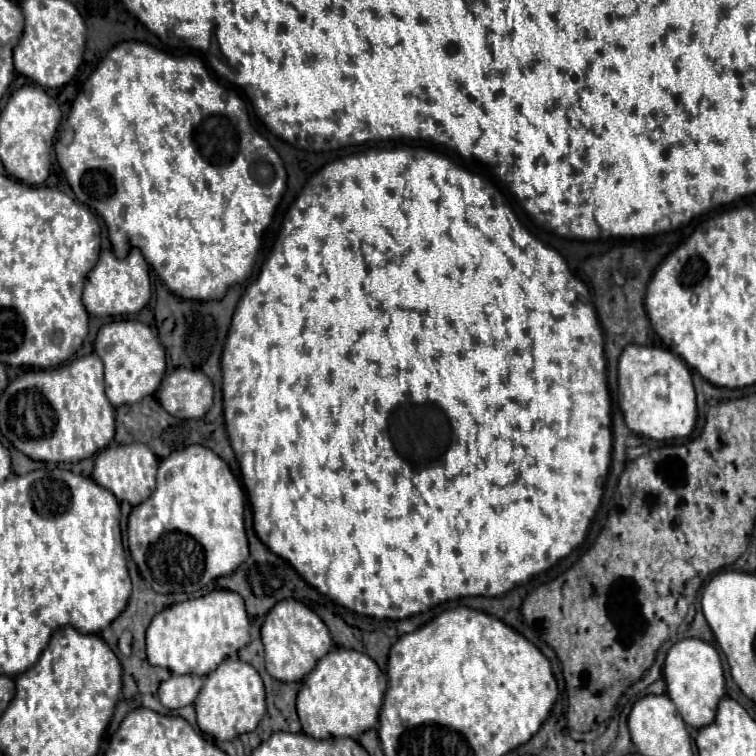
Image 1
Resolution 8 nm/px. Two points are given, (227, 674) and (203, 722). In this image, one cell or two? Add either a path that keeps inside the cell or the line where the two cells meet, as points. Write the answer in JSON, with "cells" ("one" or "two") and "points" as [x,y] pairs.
{"cells":"one","points":[[213,680],[201,718]]}

